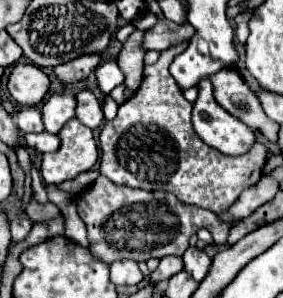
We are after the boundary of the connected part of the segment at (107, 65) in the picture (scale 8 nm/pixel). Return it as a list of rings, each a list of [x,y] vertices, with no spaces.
[[[108,59],[104,61],[98,69],[96,69],[96,79],[98,79],[98,87],[104,91],[104,93],[110,93],[114,87],[122,85],[122,69],[118,65],[116,59]]]

